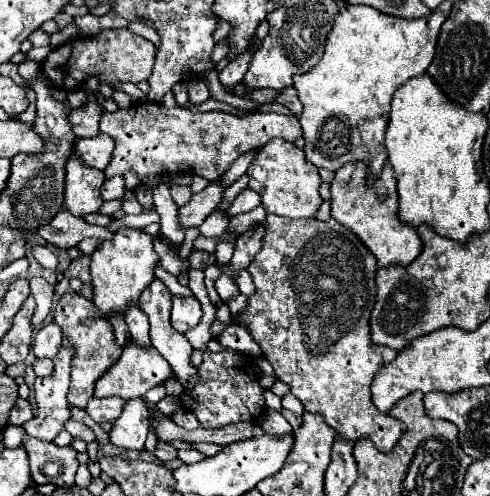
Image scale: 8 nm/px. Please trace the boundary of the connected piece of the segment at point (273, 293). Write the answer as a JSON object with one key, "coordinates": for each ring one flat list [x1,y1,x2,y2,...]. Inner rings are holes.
{"coordinates":[[267,214,263,224,265,236,261,240,261,250,249,264,255,294,247,298,245,312,233,316,233,320,245,326,259,342,265,358,275,370,275,376,291,386,291,394,301,400,305,412,321,414,343,440,355,444,359,438,369,438,379,452,391,452,405,432,403,422,373,408,369,392,373,376,383,368,383,364,397,356,389,348,371,344,369,314,377,294,375,256,371,256,367,248,351,236,351,232,331,218,327,222,319,222,315,218,293,220]]}

